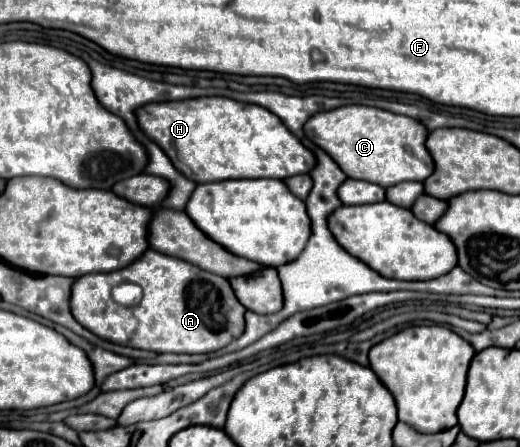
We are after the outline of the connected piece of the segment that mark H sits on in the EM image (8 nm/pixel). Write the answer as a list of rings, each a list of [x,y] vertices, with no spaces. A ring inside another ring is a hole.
[[[222,96],[154,102],[138,108],[138,126],[170,158],[174,168],[196,184],[230,178],[278,178],[308,174],[316,166],[314,154],[288,128],[256,104]]]

